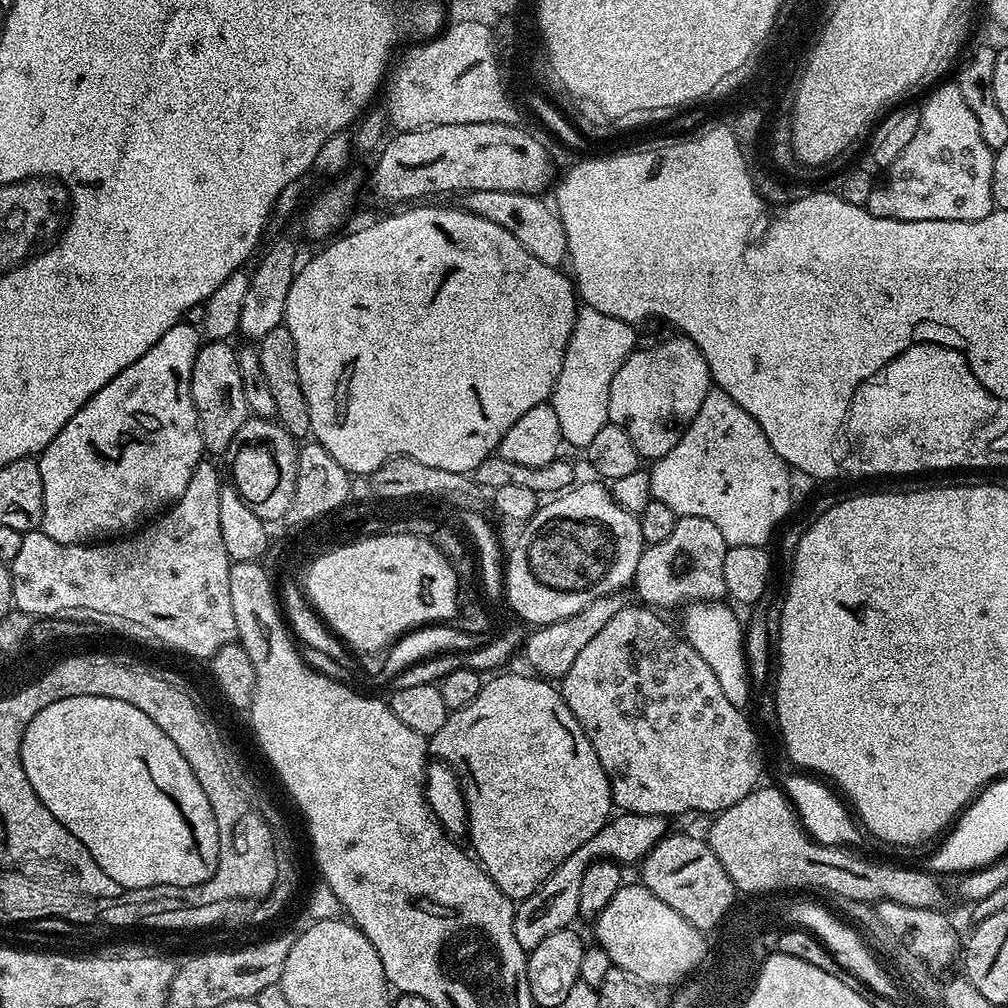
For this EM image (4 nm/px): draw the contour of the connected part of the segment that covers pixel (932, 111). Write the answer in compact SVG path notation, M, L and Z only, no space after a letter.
M954 82L936 88L928 96L925 104L919 105L920 121L914 139L907 144L906 150L898 154L898 162L887 169L888 181L873 187L866 205L868 212L878 218L895 220L981 220L994 210L990 194L990 174L994 174L992 161L993 148L982 142L978 130L978 118L966 106L962 90Z

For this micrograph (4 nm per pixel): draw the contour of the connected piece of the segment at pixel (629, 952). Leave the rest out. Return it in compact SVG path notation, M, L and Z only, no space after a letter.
M640 882L621 886L618 894L606 902L606 910L595 917L594 924L595 943L610 954L613 965L649 986L679 985L687 981L704 960L705 933L690 926L678 910L670 910L666 902L650 894L650 890Z

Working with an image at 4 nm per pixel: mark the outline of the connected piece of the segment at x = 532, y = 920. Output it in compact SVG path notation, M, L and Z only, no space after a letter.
M625 811L613 815L608 823L602 826L602 830L594 834L594 838L574 850L574 854L570 854L570 858L566 858L566 862L562 862L562 866L558 866L558 870L554 870L554 874L550 874L550 878L546 878L546 882L542 882L542 886L534 890L534 894L515 905L516 913L512 925L514 938L518 938L518 946L531 950L538 946L538 942L542 942L542 938L550 938L550 934L575 925L575 920L580 916L578 898L582 874L586 874L588 867L596 860L611 860L621 866L632 864L635 860L636 863L643 861L652 847L664 839L669 831L668 824L669 821L663 816L643 816Z

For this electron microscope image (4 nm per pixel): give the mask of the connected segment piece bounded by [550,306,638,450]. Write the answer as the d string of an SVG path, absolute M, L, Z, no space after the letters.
M584 306L576 313L574 330L564 351L558 382L554 386L550 403L554 414L558 414L558 426L562 430L564 444L587 450L592 441L609 424L610 386L614 374L626 362L626 358L637 347L637 329L624 320L610 318L595 306Z

